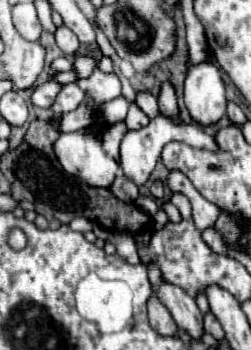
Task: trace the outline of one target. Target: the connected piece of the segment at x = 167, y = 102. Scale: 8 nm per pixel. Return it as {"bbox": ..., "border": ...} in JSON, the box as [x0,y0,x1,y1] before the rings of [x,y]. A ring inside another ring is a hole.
{"bbox":[159,80,181,122],"border":[[[167,80],[161,84],[159,90],[159,112],[169,118],[171,122],[181,122],[179,118],[179,104],[177,104],[177,92],[173,88],[173,84]]]}

